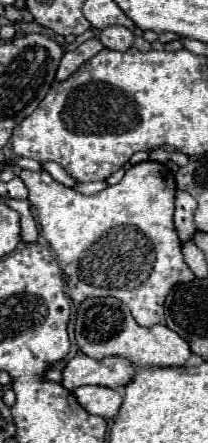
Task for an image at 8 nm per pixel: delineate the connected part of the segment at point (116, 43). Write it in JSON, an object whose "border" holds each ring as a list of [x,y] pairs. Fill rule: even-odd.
{"border":[[[107,26],[105,30],[101,30],[99,40],[101,40],[101,44],[105,48],[119,50],[119,52],[129,50],[133,46],[133,42],[135,42],[133,34],[127,28],[123,28],[123,26]]]}

